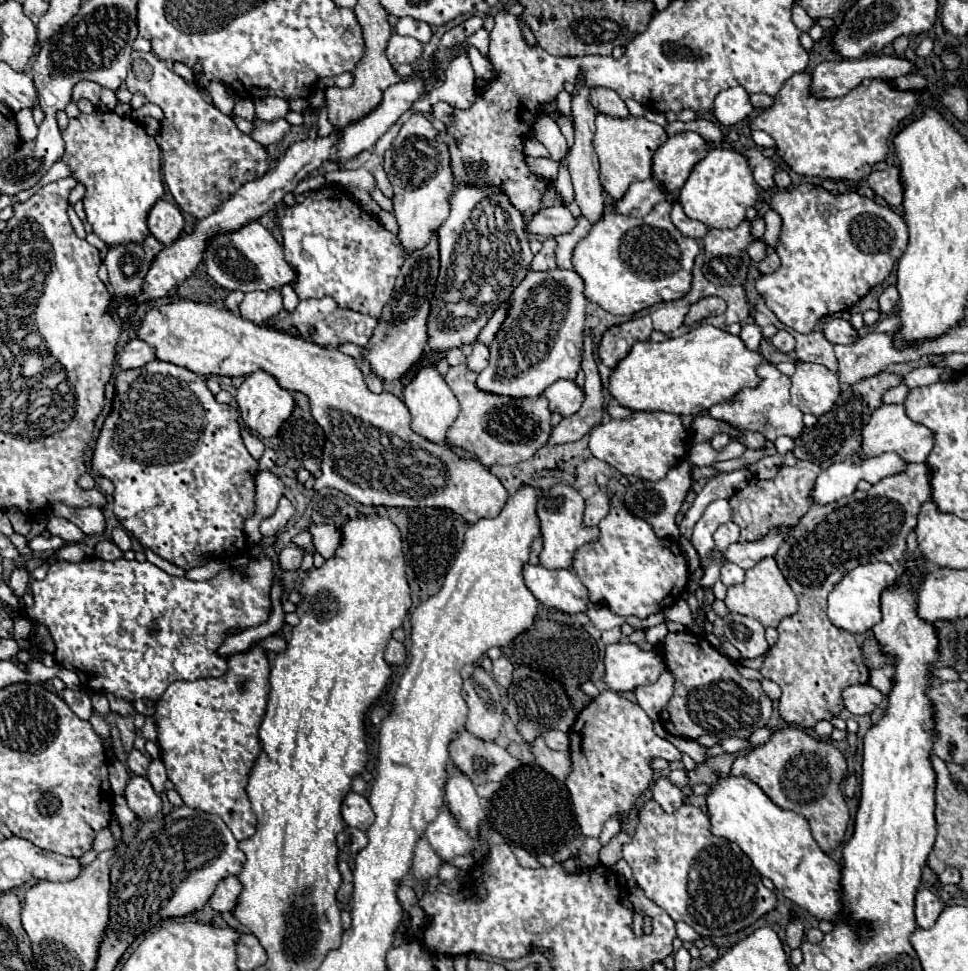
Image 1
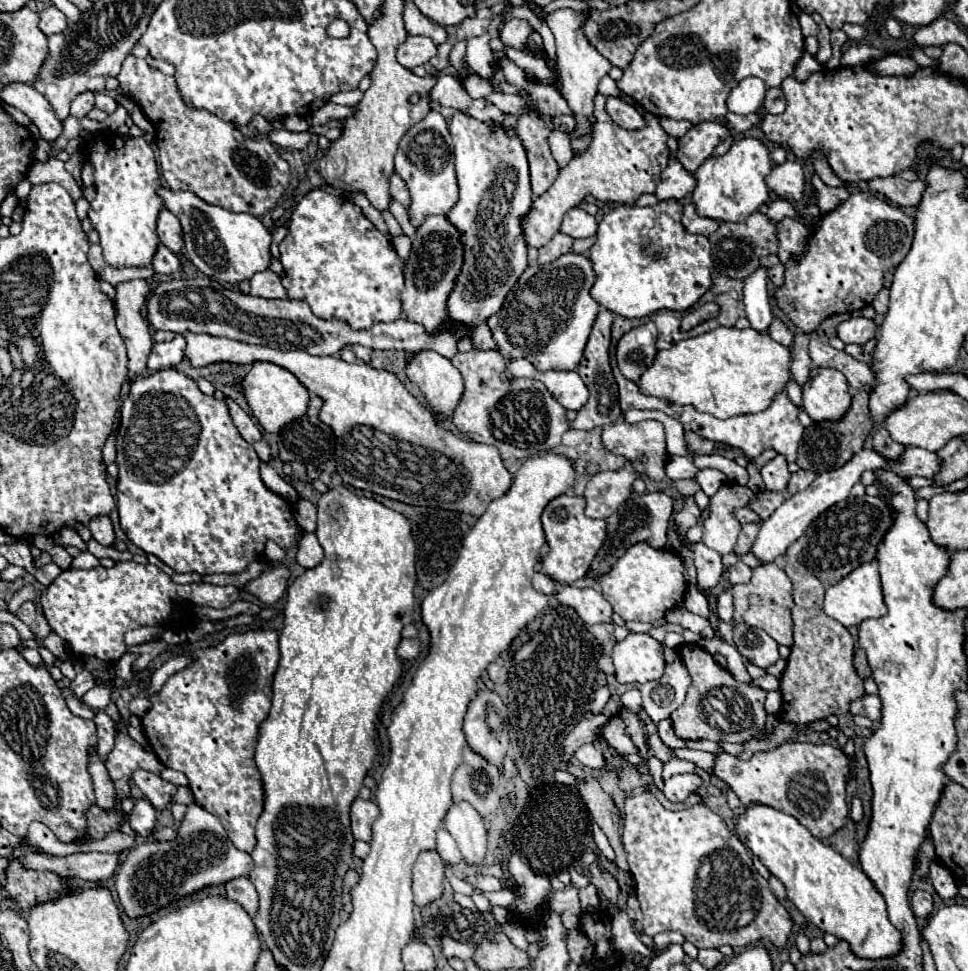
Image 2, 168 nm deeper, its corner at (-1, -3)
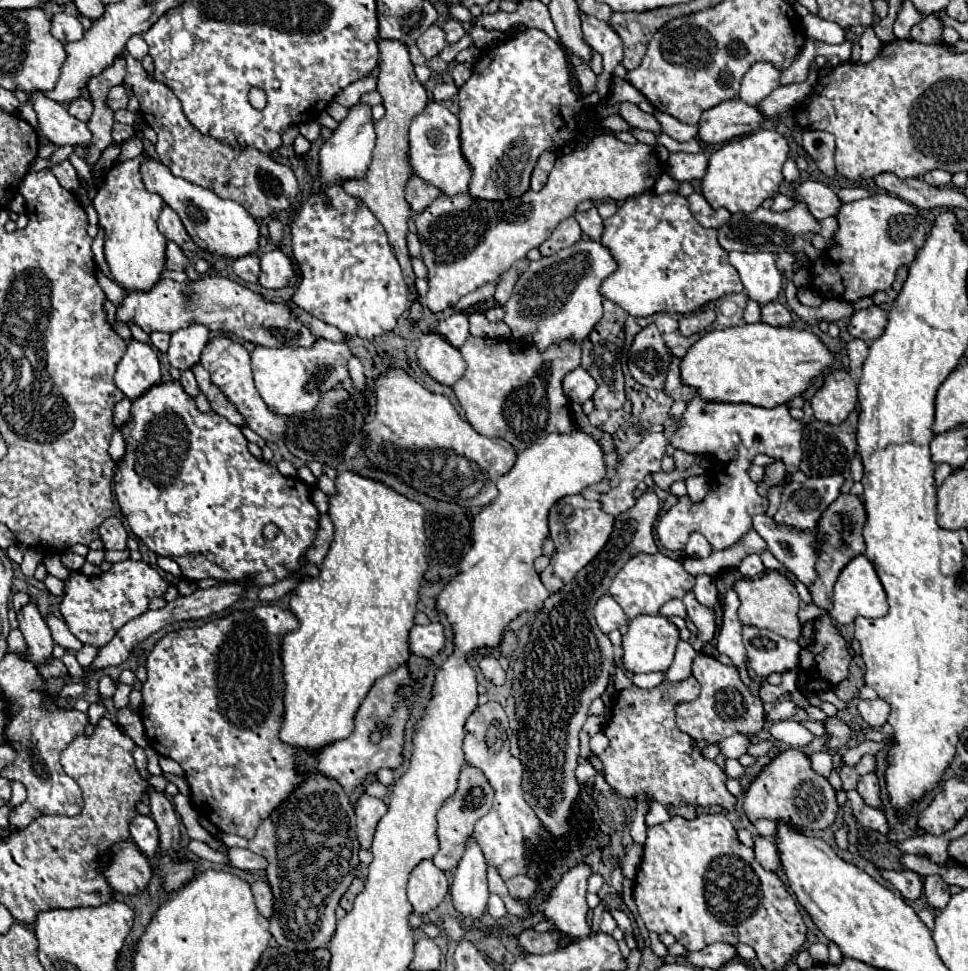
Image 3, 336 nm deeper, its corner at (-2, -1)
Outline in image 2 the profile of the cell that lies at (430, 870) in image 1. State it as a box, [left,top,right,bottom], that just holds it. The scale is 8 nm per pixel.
[413,850,445,906]

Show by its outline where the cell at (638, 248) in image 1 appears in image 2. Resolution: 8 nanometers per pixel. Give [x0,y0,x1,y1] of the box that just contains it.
[589,200,711,318]

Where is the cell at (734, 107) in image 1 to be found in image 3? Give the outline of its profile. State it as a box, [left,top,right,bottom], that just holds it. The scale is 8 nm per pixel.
[738,62,782,104]

